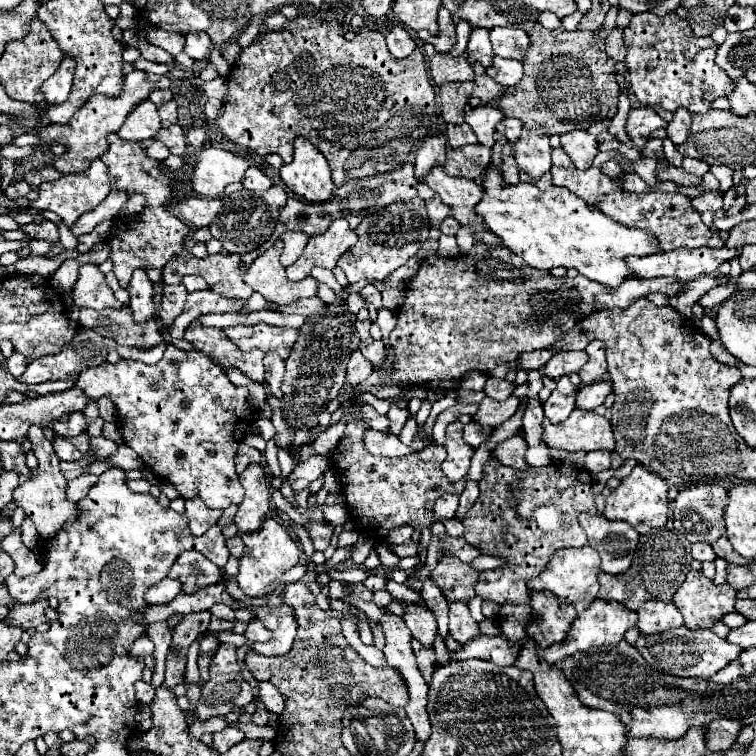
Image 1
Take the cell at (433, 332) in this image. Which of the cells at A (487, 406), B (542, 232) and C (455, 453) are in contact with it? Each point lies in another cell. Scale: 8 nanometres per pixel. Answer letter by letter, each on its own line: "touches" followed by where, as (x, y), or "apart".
A: apart
B: touches (523, 259)
C: apart

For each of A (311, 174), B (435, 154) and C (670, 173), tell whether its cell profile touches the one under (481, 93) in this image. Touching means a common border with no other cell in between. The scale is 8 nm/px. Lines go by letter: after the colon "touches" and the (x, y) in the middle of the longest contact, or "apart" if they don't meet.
A: apart
B: apart
C: apart

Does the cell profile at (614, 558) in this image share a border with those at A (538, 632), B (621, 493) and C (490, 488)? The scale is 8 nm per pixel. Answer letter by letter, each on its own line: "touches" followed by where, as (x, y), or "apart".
A: apart
B: touches (623, 520)
C: touches (581, 526)

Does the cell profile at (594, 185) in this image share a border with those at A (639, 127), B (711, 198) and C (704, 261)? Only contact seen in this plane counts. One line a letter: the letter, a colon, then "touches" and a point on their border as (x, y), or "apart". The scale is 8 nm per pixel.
A: apart
B: touches (694, 207)
C: touches (692, 247)

